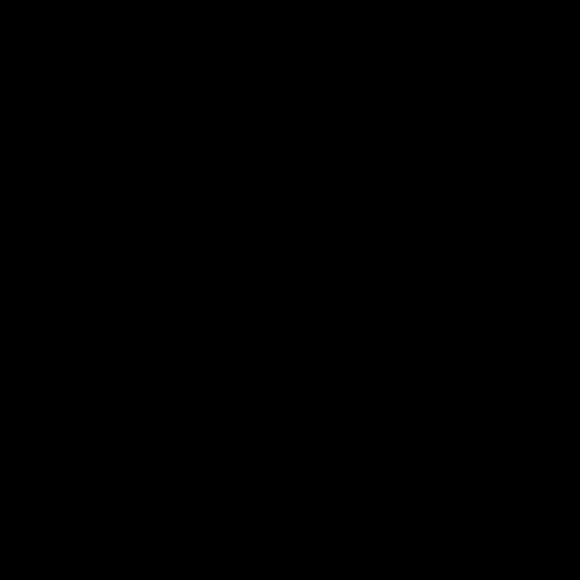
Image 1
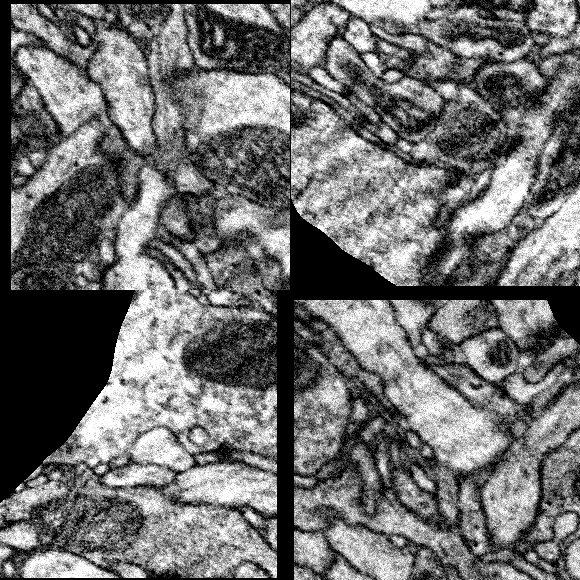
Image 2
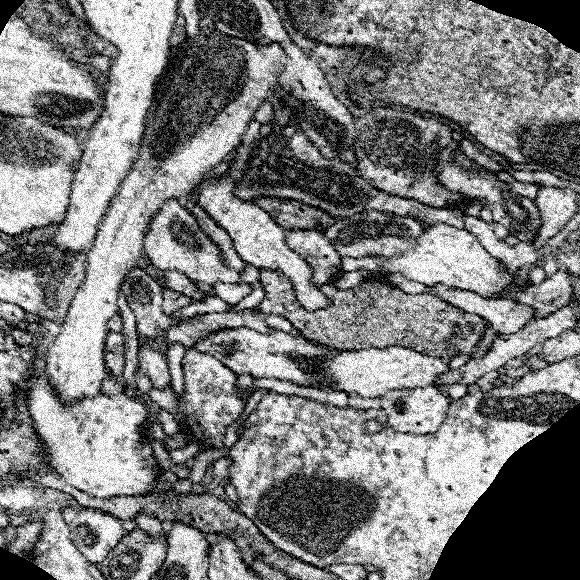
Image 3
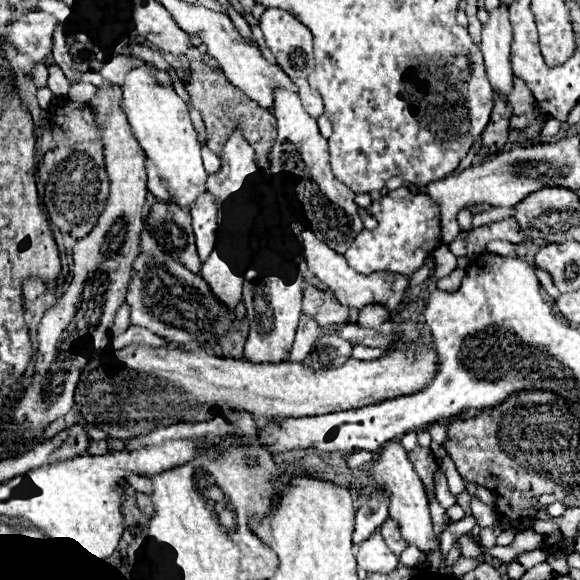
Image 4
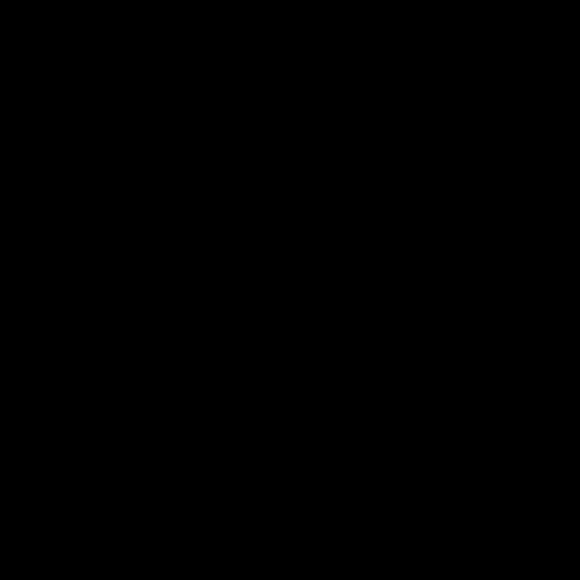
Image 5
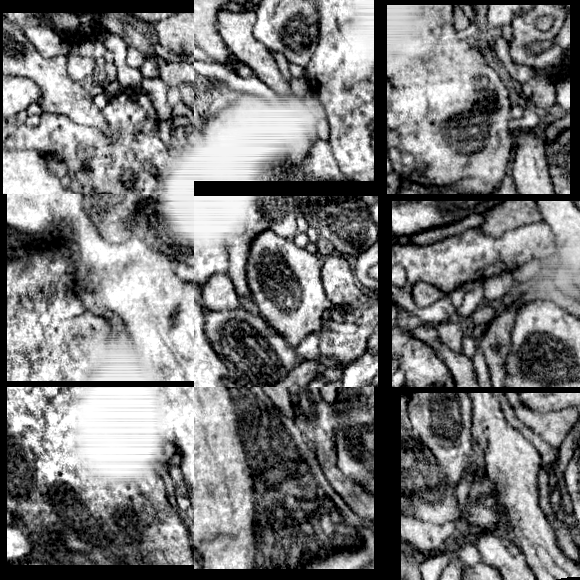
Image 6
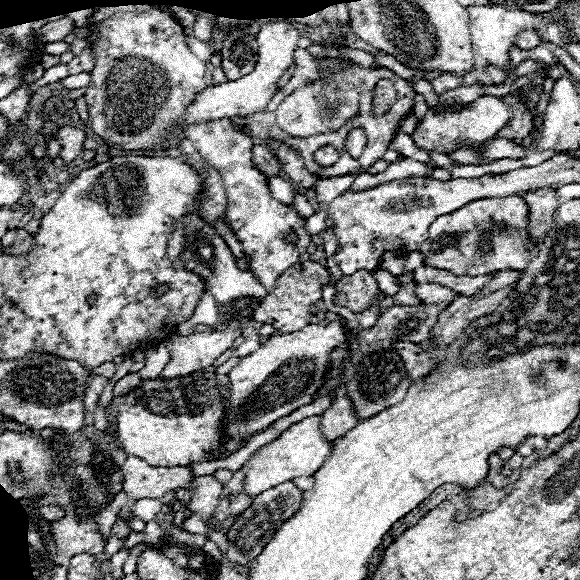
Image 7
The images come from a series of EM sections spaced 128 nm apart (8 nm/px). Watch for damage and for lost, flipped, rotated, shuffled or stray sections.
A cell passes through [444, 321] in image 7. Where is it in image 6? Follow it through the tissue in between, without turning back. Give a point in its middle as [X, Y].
[277, 392]

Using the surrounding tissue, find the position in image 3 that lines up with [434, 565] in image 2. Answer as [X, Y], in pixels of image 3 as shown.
[139, 323]

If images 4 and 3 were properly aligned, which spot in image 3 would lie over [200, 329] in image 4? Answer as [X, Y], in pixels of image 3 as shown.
[224, 184]

